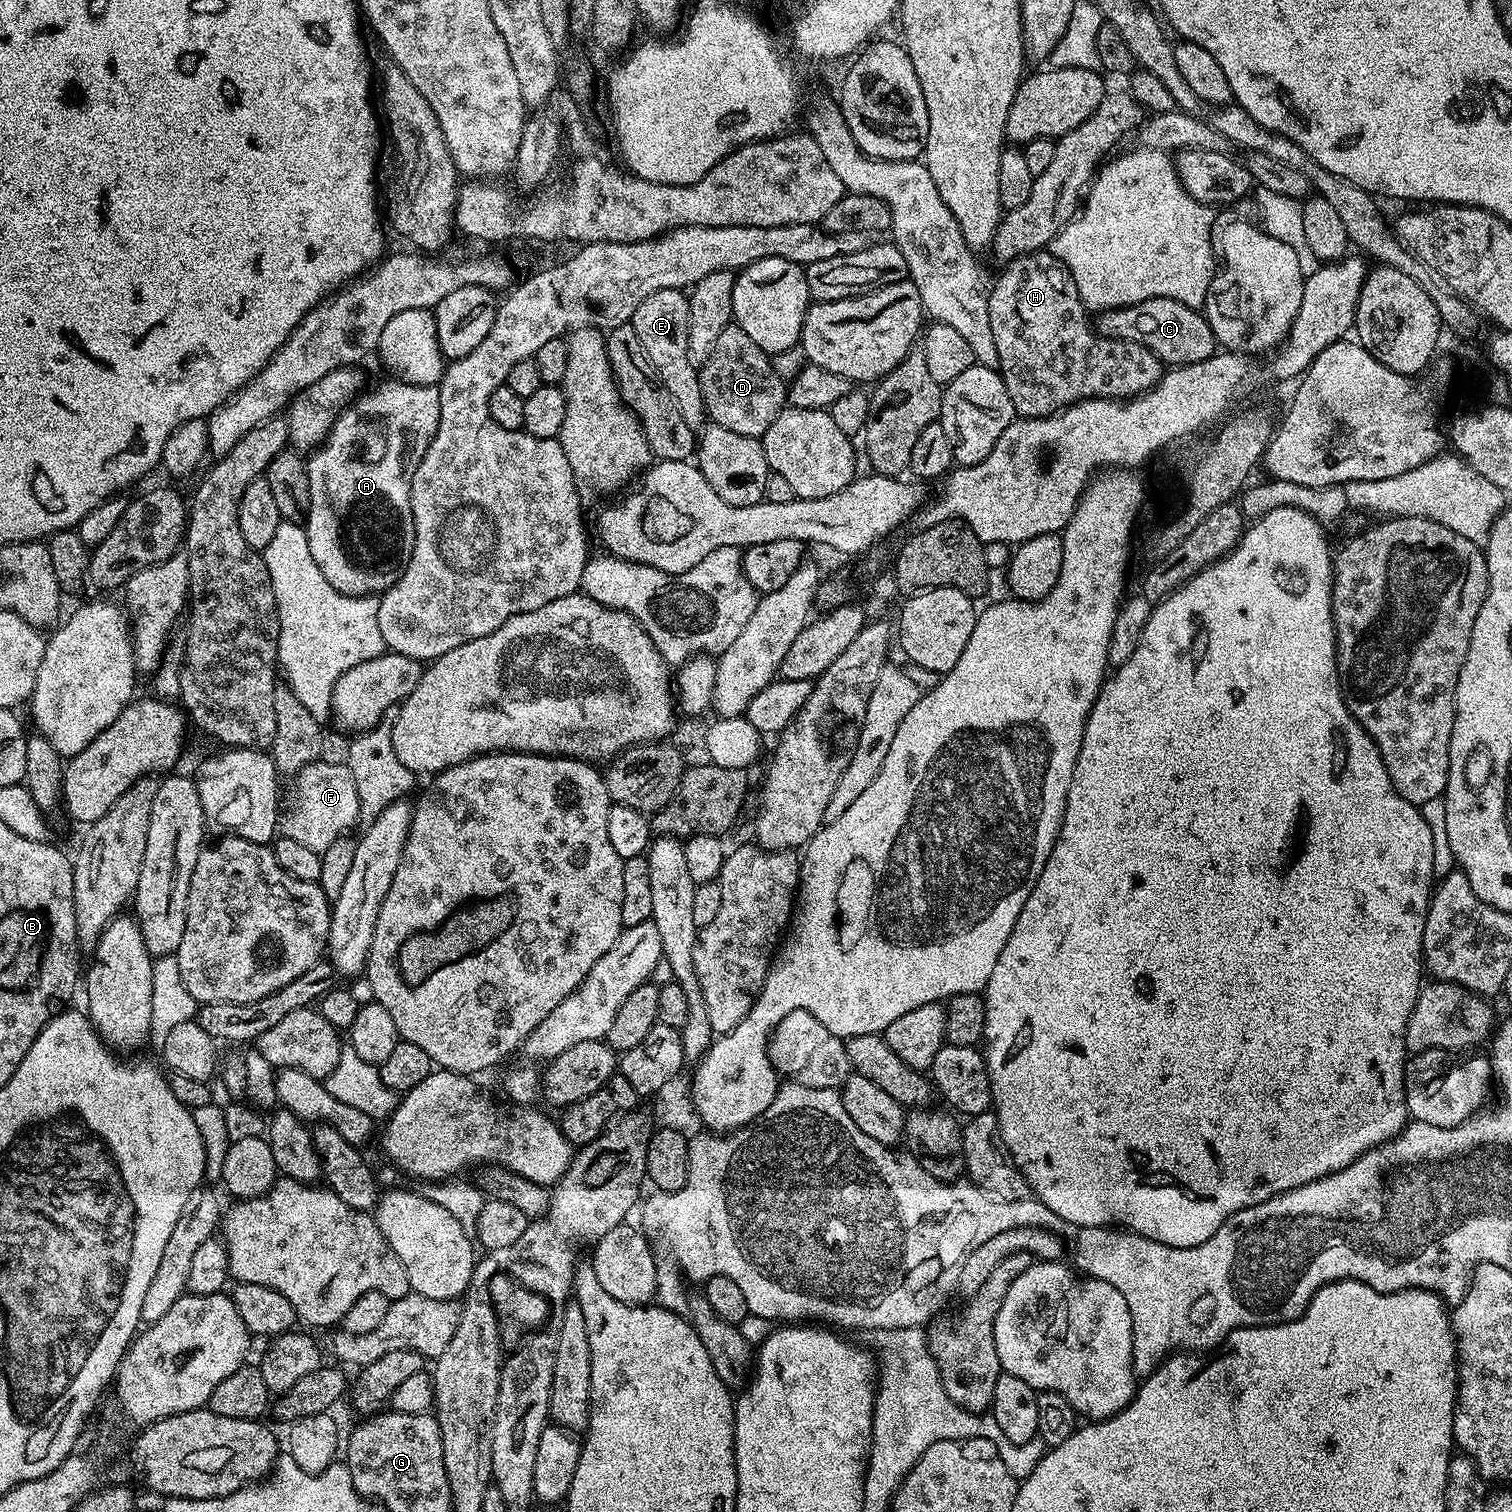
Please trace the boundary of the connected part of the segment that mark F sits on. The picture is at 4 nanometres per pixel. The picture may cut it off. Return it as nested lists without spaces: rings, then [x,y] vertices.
[[[329,758],[315,760],[313,764],[307,764],[301,772],[296,773],[291,781],[292,808],[283,809],[282,832],[283,835],[294,838],[294,842],[302,842],[302,846],[310,846],[310,850],[322,853],[340,836],[351,833],[352,827],[360,820],[360,803],[358,802],[358,789],[354,786],[354,778],[350,774],[347,763],[335,764]]]

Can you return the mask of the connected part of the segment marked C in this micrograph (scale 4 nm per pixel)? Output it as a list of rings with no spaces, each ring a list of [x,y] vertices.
[[[1146,298],[1125,308],[1107,308],[1095,317],[1094,327],[1100,336],[1146,346],[1165,366],[1202,362],[1218,350],[1216,335],[1203,311],[1186,306],[1174,298]]]

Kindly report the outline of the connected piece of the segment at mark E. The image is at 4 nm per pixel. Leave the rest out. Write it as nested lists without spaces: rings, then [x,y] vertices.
[[[679,288],[658,290],[650,294],[650,298],[646,298],[638,310],[634,310],[630,323],[656,372],[656,379],[668,391],[674,406],[678,406],[678,414],[682,414],[686,426],[693,430],[699,429],[705,423],[706,413],[700,389],[700,374],[697,365],[688,357],[687,295]]]

